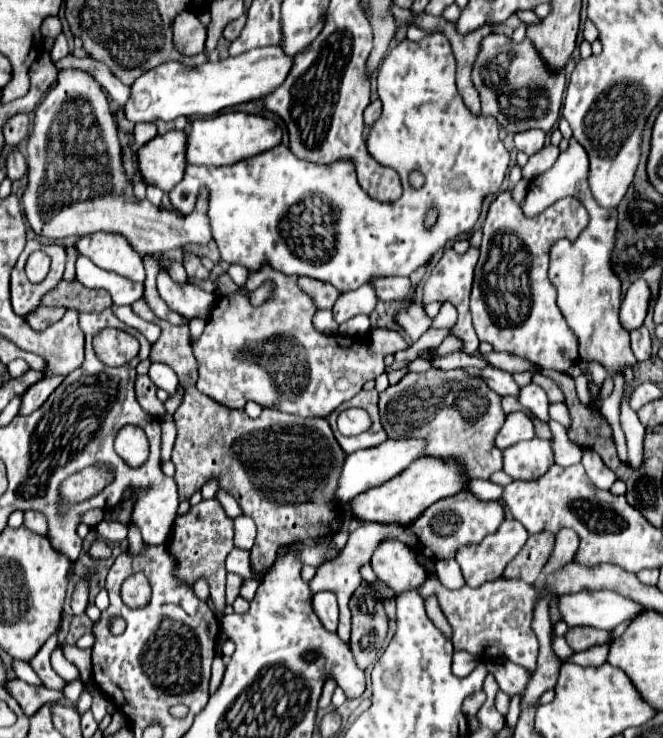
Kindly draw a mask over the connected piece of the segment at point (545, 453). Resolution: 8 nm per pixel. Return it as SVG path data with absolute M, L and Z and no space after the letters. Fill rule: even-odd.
M549 440L517 442L503 452L503 470L513 480L537 480L555 464Z

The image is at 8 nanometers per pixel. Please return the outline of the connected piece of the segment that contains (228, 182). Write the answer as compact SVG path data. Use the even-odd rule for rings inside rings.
M429 34L425 36L423 40L419 42L411 42L411 40L401 40L393 50L387 52L387 56L383 58L379 70L377 70L377 93L382 102L382 112L377 122L371 124L369 128L369 136L367 136L367 152L369 156L373 156L379 164L395 164L395 170L399 172L401 176L401 184L403 184L403 196L399 200L395 200L393 204L381 204L373 198L367 196L367 192L357 184L357 172L355 172L355 164L351 160L337 160L333 164L327 164L327 166L319 166L319 164L313 164L313 162L307 162L307 160L301 160L297 158L285 144L279 144L275 146L273 150L269 152L263 152L263 154L257 154L253 158L245 158L237 164L231 164L231 166L219 166L219 168L205 168L205 166L187 166L185 170L185 178L181 184L177 184L171 192L169 192L169 198L171 198L171 204L181 212L181 214L191 214L195 210L195 202L197 202L197 194L199 190L205 186L209 188L209 210L207 210L207 216L209 216L209 224L211 224L211 232L213 232L213 240L217 242L219 246L219 252L221 252L221 260L227 262L227 264L239 264L239 266L245 266L249 272L257 272L261 270L263 266L271 266L283 274L295 274L295 276L309 276L309 278L315 278L315 280L323 280L323 282L329 282L333 284L337 290L357 290L359 286L371 282L373 278L387 278L387 276L409 276L413 270L417 270L419 266L423 266L427 260L431 260L431 256L443 248L449 240L461 236L461 234L467 234L479 214L481 214L481 204L483 204L483 198L489 196L489 194L497 194L499 188L501 188L501 182L505 178L505 172L509 170L509 152L505 150L503 142L499 140L499 124L495 118L491 116L483 116L483 114L473 114L461 100L459 92L457 92L457 86L455 86L455 56L451 52L451 44L449 40L443 36L443 34ZM411 172L421 172L425 176L425 184L423 188L415 190L411 184L409 184L409 174ZM429 210L437 210L437 220L433 226L427 226L425 224L425 216Z

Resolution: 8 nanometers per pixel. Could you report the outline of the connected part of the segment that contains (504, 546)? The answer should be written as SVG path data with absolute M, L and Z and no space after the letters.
M509 518L501 524L501 528L497 530L497 534L491 534L489 538L485 538L483 542L479 542L477 546L465 546L461 550L457 550L457 564L461 566L463 578L471 588L481 586L487 580L499 578L505 570L505 566L517 556L517 552L523 548L523 544L527 542L527 530L521 526L521 522L517 522L515 518Z

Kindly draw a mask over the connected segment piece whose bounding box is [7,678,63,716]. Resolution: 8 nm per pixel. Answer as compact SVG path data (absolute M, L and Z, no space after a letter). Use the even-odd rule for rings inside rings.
M13 678L13 682L9 682L7 690L17 698L17 702L21 704L21 708L23 708L23 712L25 712L27 716L33 716L43 704L63 700L63 694L61 694L61 692L49 690L49 688L45 688L45 686L33 688L33 686L21 682L19 678Z

